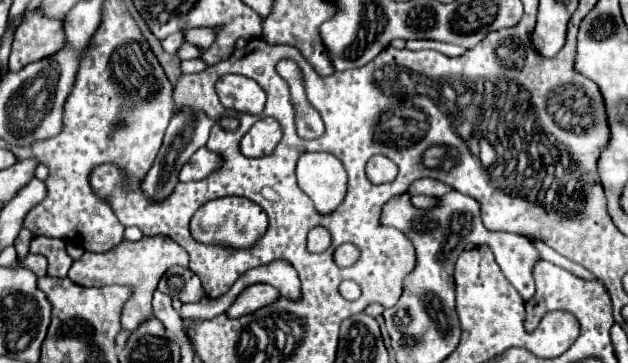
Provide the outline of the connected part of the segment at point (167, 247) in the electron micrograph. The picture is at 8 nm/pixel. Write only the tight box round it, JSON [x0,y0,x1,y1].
[68,237,189,331]

